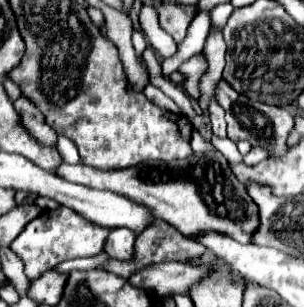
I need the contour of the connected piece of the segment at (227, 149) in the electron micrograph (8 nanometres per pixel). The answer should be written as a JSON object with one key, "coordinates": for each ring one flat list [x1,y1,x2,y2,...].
{"coordinates":[[212,134,210,140,212,140,212,144,226,156,228,162,238,162,238,160,242,160,242,154,240,154,238,148,236,148,236,142,230,140,228,136,226,136,226,138,218,138,218,136]]}

